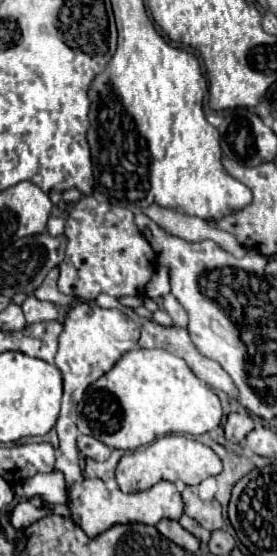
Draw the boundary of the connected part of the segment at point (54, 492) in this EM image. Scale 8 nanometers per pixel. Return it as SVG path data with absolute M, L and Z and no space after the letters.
M59 471L37 473L35 477L31 477L19 485L17 495L29 497L29 499L37 497L37 499L43 499L51 505L55 505L55 503L67 505L67 485L65 485L65 479Z

